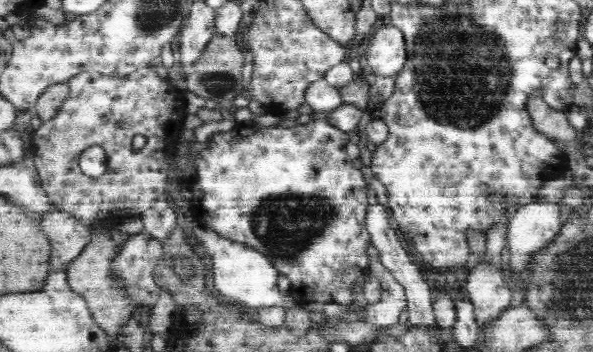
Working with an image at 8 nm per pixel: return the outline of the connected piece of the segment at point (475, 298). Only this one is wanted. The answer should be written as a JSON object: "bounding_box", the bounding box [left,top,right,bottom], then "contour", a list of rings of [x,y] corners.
{"bounding_box":[464,259,516,331],"contour":[[[482,259],[476,267],[464,273],[469,301],[475,309],[475,318],[483,331],[488,323],[496,321],[509,308],[516,294],[506,286],[501,267],[492,267]]]}

